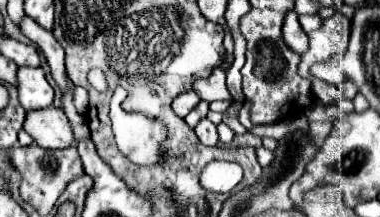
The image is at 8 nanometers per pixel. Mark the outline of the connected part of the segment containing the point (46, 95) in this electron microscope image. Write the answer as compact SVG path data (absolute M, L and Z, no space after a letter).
M17 68L17 90L25 110L39 110L53 104L53 88L45 80L41 68Z

